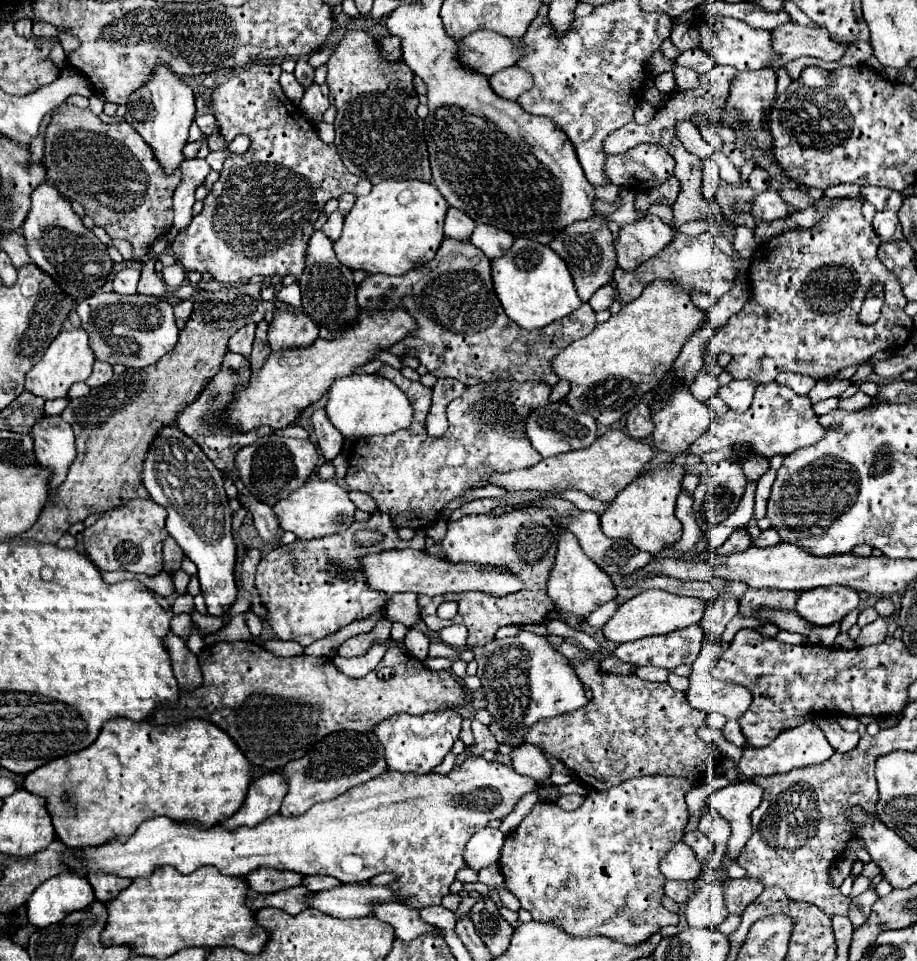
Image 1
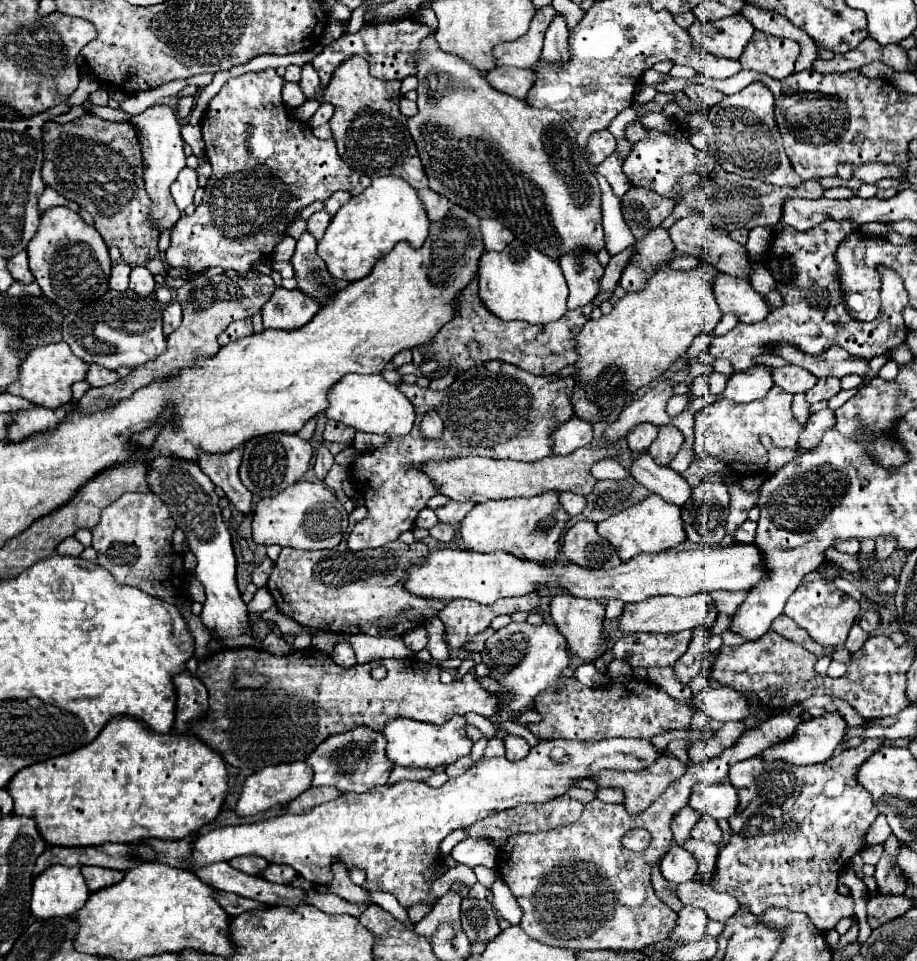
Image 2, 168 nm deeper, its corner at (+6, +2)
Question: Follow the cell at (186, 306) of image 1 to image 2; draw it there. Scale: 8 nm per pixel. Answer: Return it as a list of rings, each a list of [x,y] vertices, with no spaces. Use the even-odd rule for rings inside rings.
[[[172,300],[172,302],[164,308],[162,316],[164,316],[164,334],[168,336],[168,334],[172,334],[172,332],[180,326],[180,322],[182,322],[180,302],[178,302],[178,300]]]

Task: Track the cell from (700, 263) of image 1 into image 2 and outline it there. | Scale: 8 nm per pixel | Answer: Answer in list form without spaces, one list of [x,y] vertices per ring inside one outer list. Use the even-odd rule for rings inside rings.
[[[718,272],[712,278],[712,288],[720,310],[738,314],[740,322],[754,324],[766,318],[768,306],[764,302],[764,296],[754,292],[744,276],[730,276],[726,272]]]

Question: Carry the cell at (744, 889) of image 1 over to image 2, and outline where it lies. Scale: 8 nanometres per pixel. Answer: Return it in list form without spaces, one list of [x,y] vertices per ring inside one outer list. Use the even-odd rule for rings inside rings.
[[[692,838],[692,842],[686,844],[686,850],[690,850],[698,860],[698,876],[704,880],[712,880],[718,864],[718,846]]]

